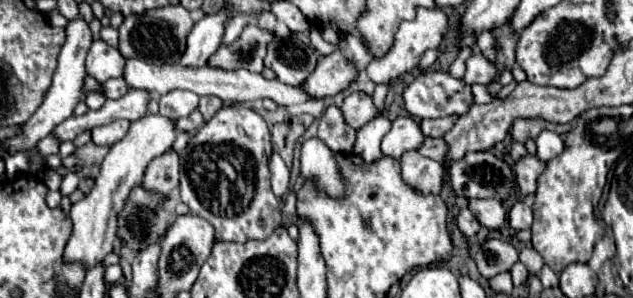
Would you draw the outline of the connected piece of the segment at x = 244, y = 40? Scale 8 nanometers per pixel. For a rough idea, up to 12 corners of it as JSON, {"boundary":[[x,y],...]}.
{"boundary":[[245,25],[233,45],[221,45],[207,65],[225,71],[263,71],[275,35]]}

